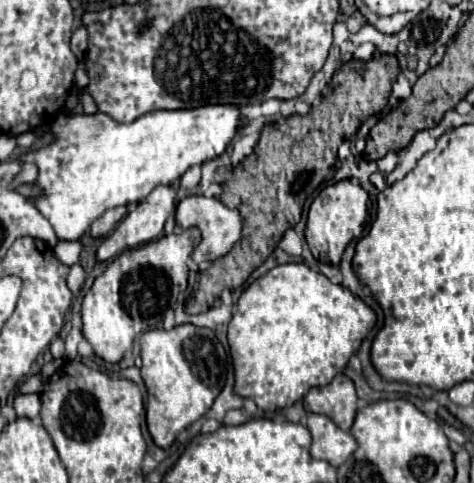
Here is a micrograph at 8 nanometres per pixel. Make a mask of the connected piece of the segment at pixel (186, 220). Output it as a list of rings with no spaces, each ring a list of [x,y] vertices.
[[[192,195],[192,197],[182,199],[176,207],[176,223],[182,225],[184,229],[198,227],[200,233],[202,233],[202,241],[192,253],[192,259],[196,263],[214,261],[214,259],[226,255],[232,249],[232,245],[240,239],[240,233],[242,233],[240,211],[238,209],[228,209],[220,199],[216,199],[216,197],[210,199],[210,197],[204,197],[204,195]]]

